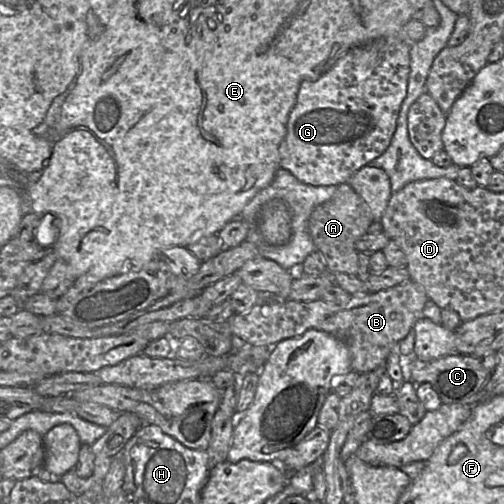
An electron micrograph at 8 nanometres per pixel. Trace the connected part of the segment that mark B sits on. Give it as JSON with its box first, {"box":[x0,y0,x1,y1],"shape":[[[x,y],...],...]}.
{"box":[229,280,429,373],"shape":[[[411,280],[377,293],[352,296],[346,304],[323,300],[298,302],[272,300],[258,303],[246,314],[235,314],[229,320],[233,336],[255,346],[275,346],[279,342],[303,335],[309,329],[327,332],[343,342],[350,354],[351,369],[370,373],[381,365],[393,348],[413,329],[429,300],[424,288]]]}

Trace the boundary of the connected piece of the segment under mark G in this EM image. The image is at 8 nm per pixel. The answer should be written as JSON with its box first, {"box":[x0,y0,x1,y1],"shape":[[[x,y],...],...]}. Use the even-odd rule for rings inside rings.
{"box":[279,37,410,185],"shape":[[[382,37],[349,50],[320,78],[303,81],[289,114],[287,134],[279,148],[281,168],[308,185],[340,185],[382,155],[391,142],[400,107],[407,95],[410,47],[406,39]]]}

